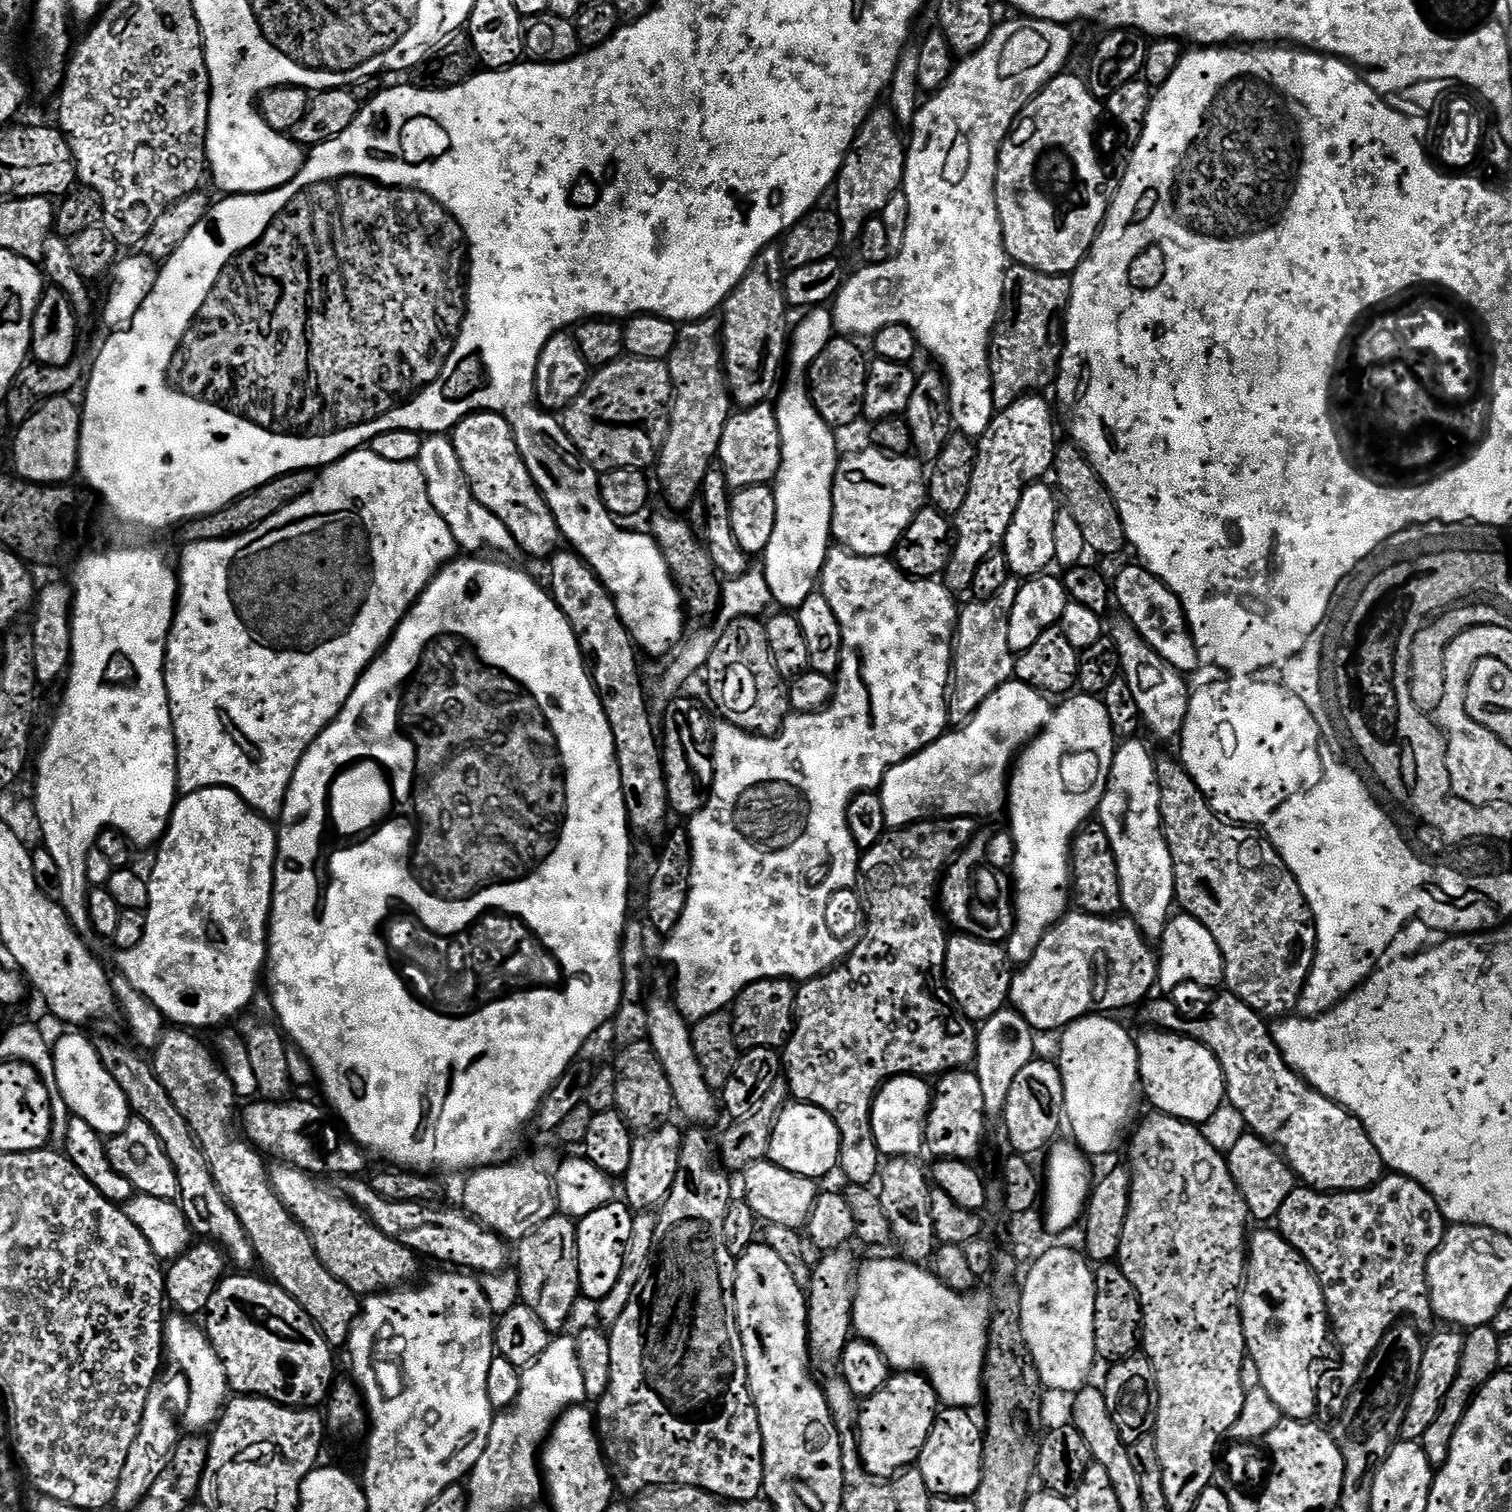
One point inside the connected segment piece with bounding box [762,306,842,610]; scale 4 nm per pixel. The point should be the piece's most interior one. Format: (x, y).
(794, 558)

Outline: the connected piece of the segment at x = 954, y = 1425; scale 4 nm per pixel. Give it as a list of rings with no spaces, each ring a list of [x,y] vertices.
[[[945,1407],[939,1413],[926,1438],[926,1446],[922,1446],[918,1467],[922,1474],[922,1479],[926,1481],[926,1486],[931,1490],[933,1496],[966,1496],[975,1497],[978,1486],[982,1482],[982,1466],[984,1465],[984,1432],[976,1425],[973,1413],[966,1408]]]

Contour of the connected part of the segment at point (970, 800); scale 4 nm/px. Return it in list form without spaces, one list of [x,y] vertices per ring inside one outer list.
[[[1011,679],[1003,684],[980,709],[959,725],[957,732],[945,731],[930,746],[901,763],[896,764],[886,774],[880,787],[883,810],[887,827],[903,828],[924,819],[947,818],[949,816],[992,816],[995,812],[1003,813],[1008,799],[1010,773],[1020,755],[1050,722],[1054,711],[1049,697],[1029,684],[1018,679]]]

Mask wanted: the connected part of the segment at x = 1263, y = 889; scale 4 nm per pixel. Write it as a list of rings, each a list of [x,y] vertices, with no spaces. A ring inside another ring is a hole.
[[[1160,756],[1156,760],[1156,770],[1161,790],[1161,822],[1173,855],[1175,899],[1187,915],[1198,918],[1202,926],[1214,934],[1214,942],[1218,942],[1224,955],[1227,991],[1242,998],[1265,1018],[1284,1018],[1295,1013],[1299,996],[1316,961],[1317,942],[1316,920],[1300,884],[1259,827],[1233,824],[1212,809],[1179,759]]]

